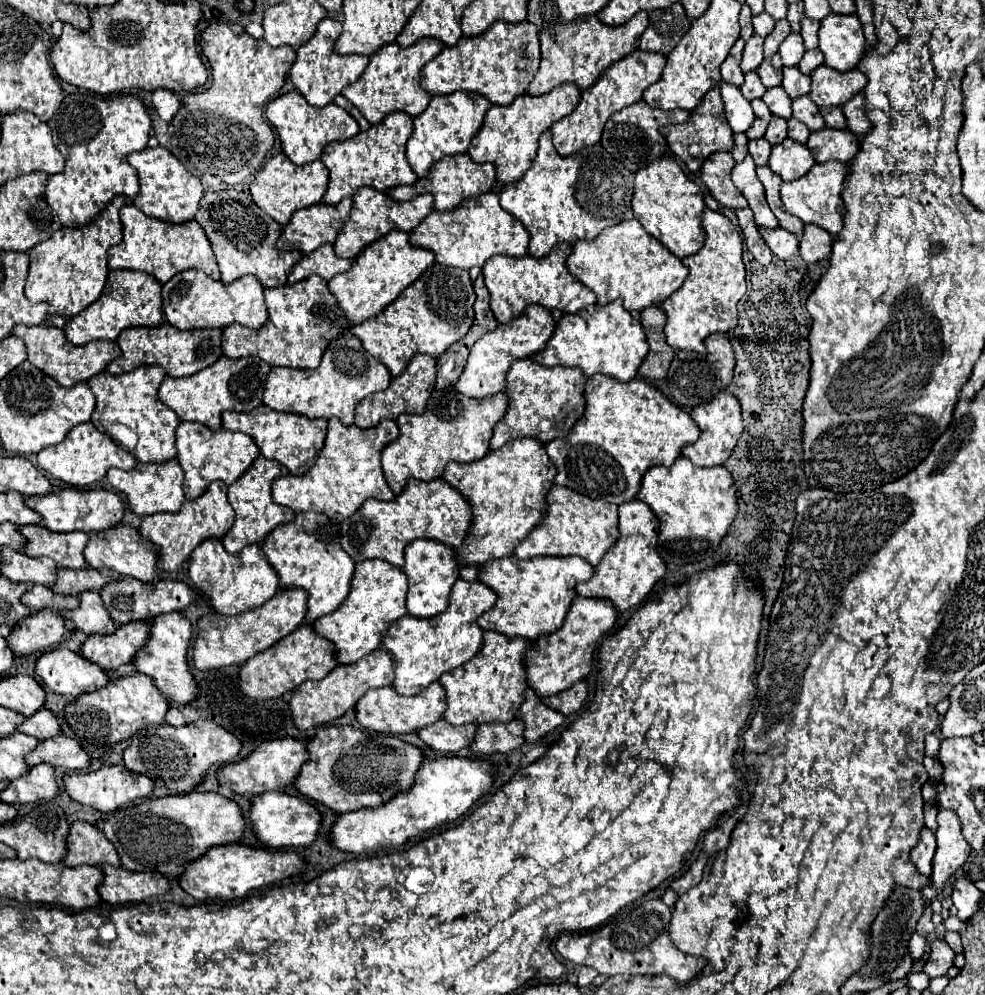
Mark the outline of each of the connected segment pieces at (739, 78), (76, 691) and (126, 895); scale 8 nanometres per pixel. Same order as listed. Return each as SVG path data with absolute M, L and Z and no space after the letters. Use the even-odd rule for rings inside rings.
M738 38L736 44L732 46L728 58L722 62L722 80L728 82L728 84L734 84L734 86L740 86L744 82L744 74L740 70L740 58L742 58L742 50L744 50L744 40Z
M66 646L44 652L36 662L36 676L56 694L76 698L108 684L108 674L84 660L84 656L70 652Z
M102 864L104 880L100 884L100 898L108 904L140 902L170 890L168 880L162 874L152 872L128 872L126 868L114 868Z

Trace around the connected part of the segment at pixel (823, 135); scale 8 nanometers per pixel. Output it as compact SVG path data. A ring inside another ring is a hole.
M822 128L822 130L810 134L806 146L810 148L816 162L838 160L838 162L848 164L856 156L860 142L858 142L856 134L852 134L850 130Z

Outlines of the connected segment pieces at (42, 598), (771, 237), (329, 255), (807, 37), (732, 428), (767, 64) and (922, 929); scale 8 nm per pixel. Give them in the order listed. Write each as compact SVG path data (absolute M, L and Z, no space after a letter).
M32 584L24 596L20 598L22 604L26 604L30 610L42 610L42 608L50 608L50 610L72 610L78 604L78 596L62 596L62 594L54 594L48 586L42 584Z
M760 228L760 234L762 234L764 242L768 244L768 248L782 260L792 258L798 250L798 238L784 228L772 228L772 230Z
M322 244L316 252L304 254L302 260L292 268L290 276L288 276L288 284L300 282L304 278L308 278L310 274L318 274L324 280L330 280L332 276L340 274L340 272L348 272L350 270L350 260L342 260L334 254L332 244Z
M804 18L802 20L802 38L804 38L804 46L810 50L810 48L816 48L818 46L818 30L820 30L820 22L812 20L812 18Z
M720 392L714 400L710 400L708 404L700 404L690 412L692 420L698 424L700 428L700 438L694 444L688 444L682 448L682 456L688 458L694 466L700 468L712 468L712 466L722 466L728 456L732 454L744 426L742 426L742 414L740 414L740 402L728 394L728 392Z
M774 54L772 58L764 58L762 64L758 66L758 76L766 88L780 86L780 82L782 82L782 60L780 60L780 56Z
M930 906L924 910L924 916L920 918L920 924L916 926L916 932L924 934L924 936L928 936L928 934L934 932L934 924L932 924L932 908L930 908Z

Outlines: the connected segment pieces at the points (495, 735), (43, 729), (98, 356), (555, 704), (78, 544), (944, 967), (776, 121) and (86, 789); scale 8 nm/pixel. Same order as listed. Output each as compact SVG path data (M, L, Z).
M510 720L508 724L484 724L476 730L470 750L474 754L506 754L524 744L522 732L524 724L520 724L520 720Z
M40 708L30 718L26 718L16 730L24 732L24 734L36 738L36 740L46 740L46 738L60 734L60 724L48 708Z
M14 326L14 336L22 338L26 344L28 360L36 364L44 374L52 376L60 386L74 386L86 382L106 368L106 364L120 356L120 348L114 342L88 342L86 346L74 346L66 340L64 332L54 326Z
M576 682L572 688L556 694L556 696L550 696L550 698L542 698L542 702L550 708L556 708L558 712L562 712L564 716L570 716L570 714L576 714L582 710L584 702L586 702L586 694L588 694L588 688L586 688L586 682Z
M28 524L20 528L20 534L26 538L24 554L38 558L48 556L52 558L60 568L86 568L84 560L84 546L88 544L86 532L68 532L68 534L56 534L48 532L48 528L40 524Z
M934 940L930 948L932 950L930 950L930 958L924 964L924 972L930 978L944 976L948 972L948 968L954 964L954 952L944 940Z
M772 116L768 128L766 128L766 134L764 138L770 142L770 144L780 144L784 138L786 138L786 120L784 118L778 118L778 116Z
M122 764L120 766L102 766L100 770L92 770L92 772L72 772L64 776L64 788L68 792L68 796L82 804L82 806L90 806L102 812L116 812L118 808L122 808L128 802L134 802L138 798L146 798L152 794L154 782L144 776L144 774L134 774L128 772Z

